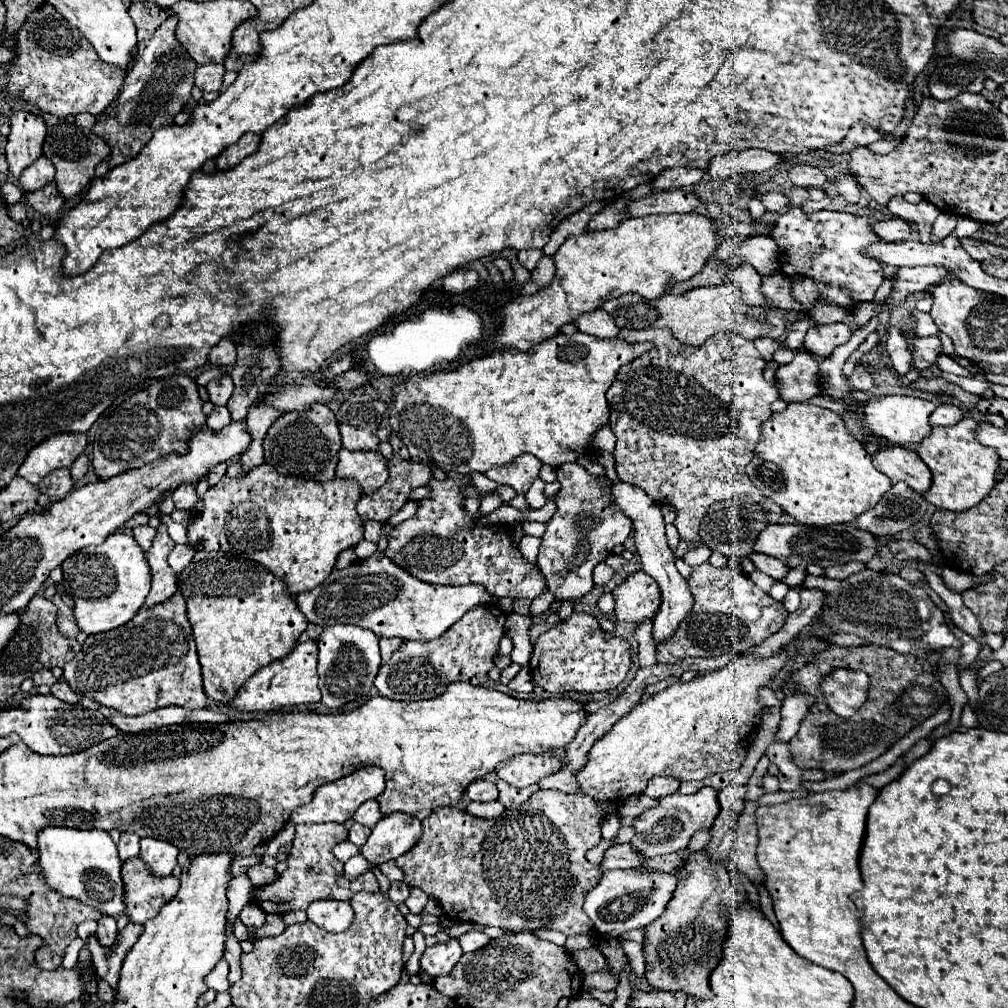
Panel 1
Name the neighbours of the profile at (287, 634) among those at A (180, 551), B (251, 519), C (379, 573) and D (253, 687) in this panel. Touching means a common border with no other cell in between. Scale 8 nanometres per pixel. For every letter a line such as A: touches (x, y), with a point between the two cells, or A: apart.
A: touches (187, 564)
B: touches (254, 562)
C: touches (300, 610)
D: touches (261, 668)

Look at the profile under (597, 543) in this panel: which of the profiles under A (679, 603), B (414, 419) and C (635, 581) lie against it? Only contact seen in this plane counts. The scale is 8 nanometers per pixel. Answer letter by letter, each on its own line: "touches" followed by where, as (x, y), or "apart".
A: touches (620, 509)
B: touches (565, 462)
C: apart

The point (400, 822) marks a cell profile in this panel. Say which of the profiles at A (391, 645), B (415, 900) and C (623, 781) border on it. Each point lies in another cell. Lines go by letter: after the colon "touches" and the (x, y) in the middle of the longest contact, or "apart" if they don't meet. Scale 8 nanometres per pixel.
A: apart
B: apart
C: apart

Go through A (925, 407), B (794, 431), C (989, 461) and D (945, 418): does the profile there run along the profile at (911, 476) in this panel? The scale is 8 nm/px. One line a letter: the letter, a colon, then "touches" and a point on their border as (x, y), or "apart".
A: touches (900, 445)
B: touches (880, 470)
C: touches (926, 466)
D: apart

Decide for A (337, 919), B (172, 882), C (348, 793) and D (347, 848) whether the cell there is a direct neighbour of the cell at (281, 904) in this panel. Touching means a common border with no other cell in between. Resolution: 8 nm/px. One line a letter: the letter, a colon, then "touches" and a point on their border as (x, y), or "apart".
A: touches (327, 899)
B: apart
C: touches (320, 823)
D: touches (334, 854)

